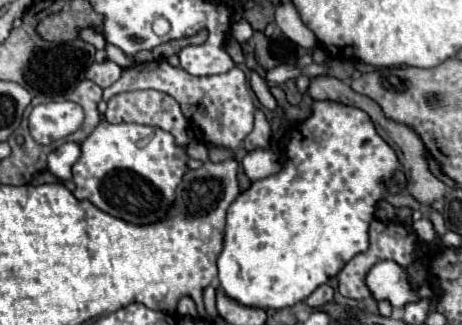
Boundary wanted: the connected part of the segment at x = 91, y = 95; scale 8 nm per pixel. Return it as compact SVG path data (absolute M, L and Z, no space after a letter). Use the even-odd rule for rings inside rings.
M82 80L82 82L74 88L74 92L68 94L68 100L78 102L78 104L84 108L84 114L86 114L86 120L84 120L84 124L80 126L80 130L76 130L76 132L72 134L72 140L80 144L80 142L84 142L84 140L92 134L92 130L94 130L94 128L98 126L98 122L100 122L98 102L102 100L102 88L96 86L94 82L90 82L90 80Z

